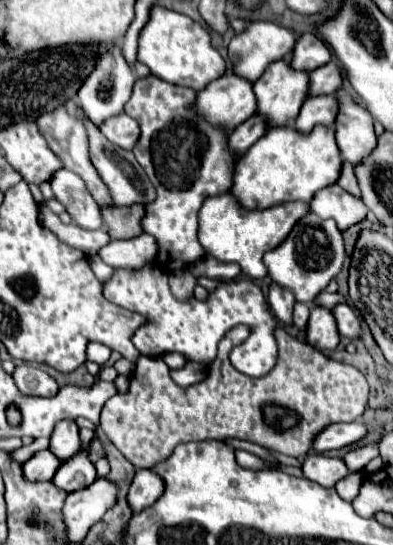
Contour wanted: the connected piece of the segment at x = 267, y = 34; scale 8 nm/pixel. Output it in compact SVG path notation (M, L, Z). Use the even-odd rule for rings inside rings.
M255 21L255 23L249 23L249 27L243 33L239 33L231 39L231 43L227 47L227 57L231 61L235 75L255 83L273 61L289 57L293 45L295 45L293 31L289 31L277 23L271 23L271 21Z

